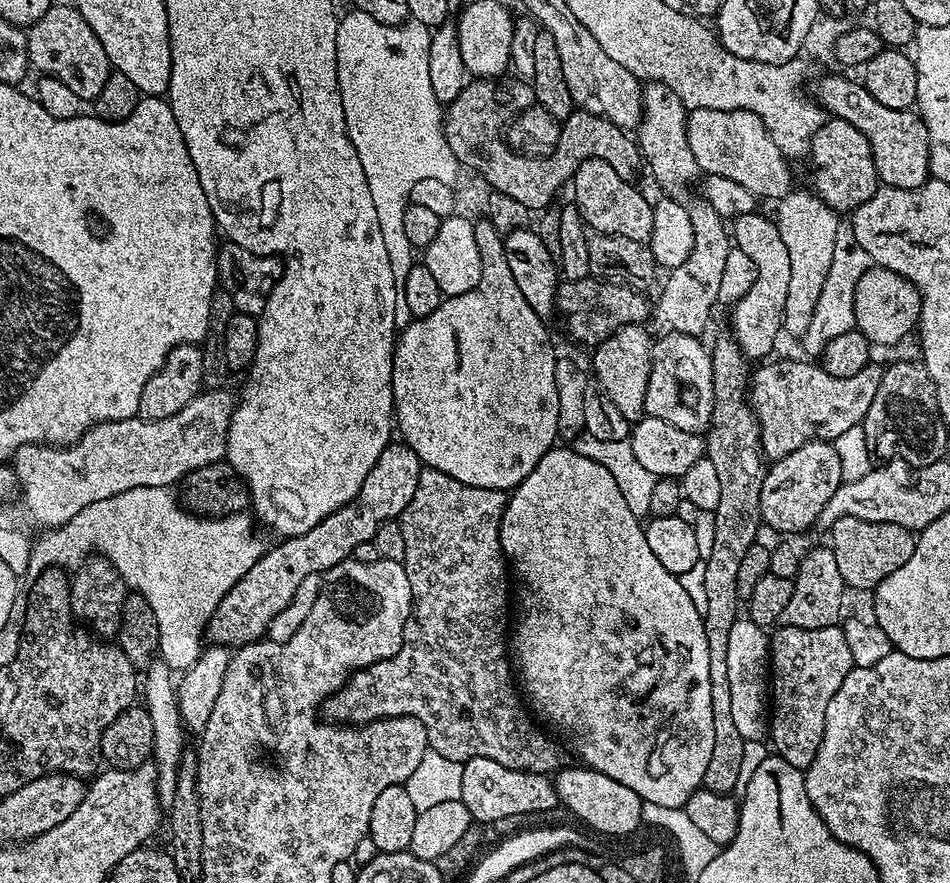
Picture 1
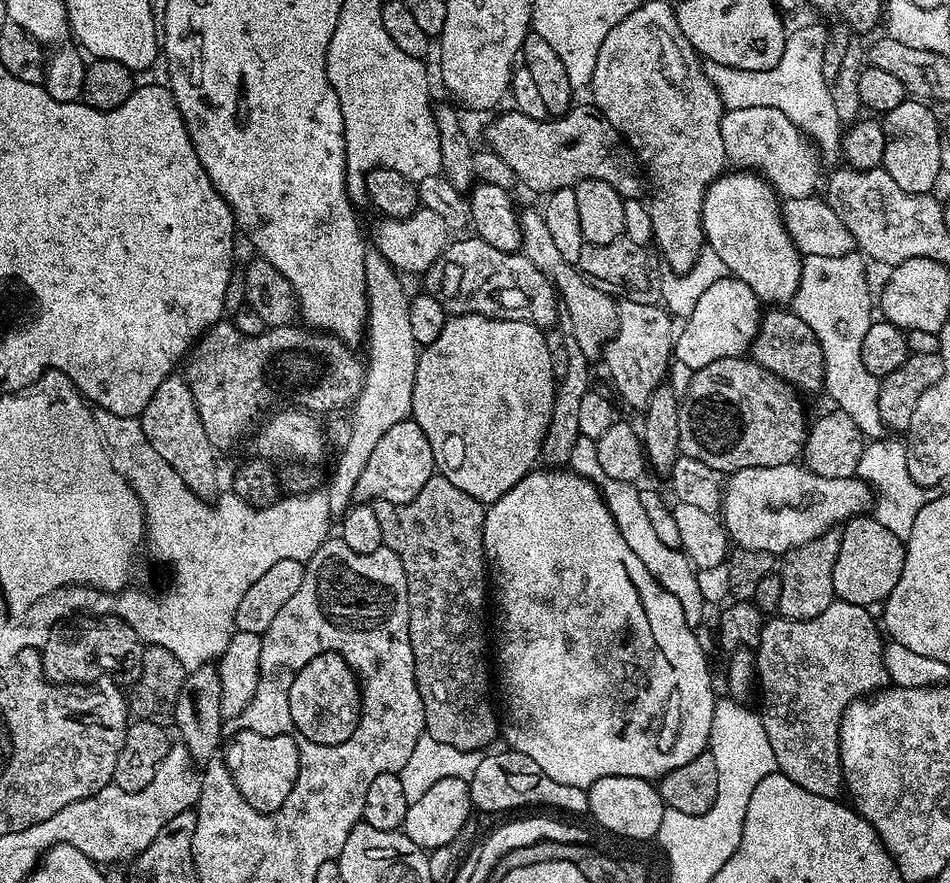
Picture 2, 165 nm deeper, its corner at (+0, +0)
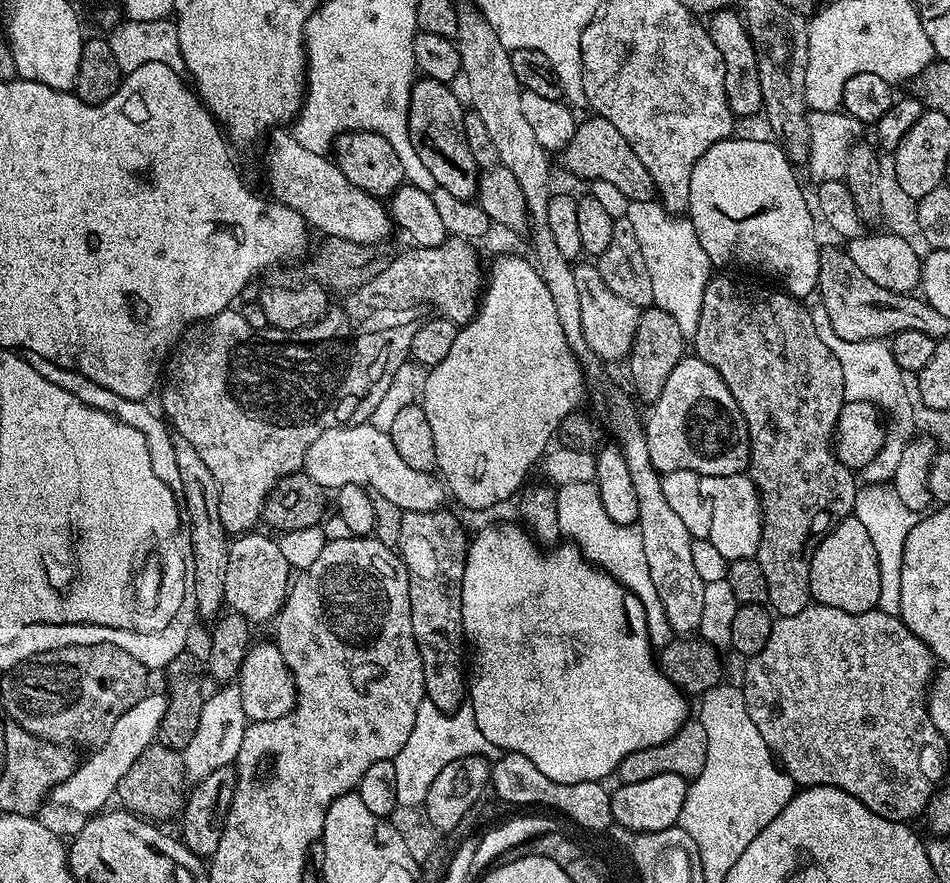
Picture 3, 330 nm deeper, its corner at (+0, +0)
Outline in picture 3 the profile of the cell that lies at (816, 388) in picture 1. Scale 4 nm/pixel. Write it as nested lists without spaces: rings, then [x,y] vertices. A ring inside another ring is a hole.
[[[694,354],[685,355],[683,360],[674,366],[670,378],[666,378],[666,387],[662,394],[646,412],[643,421],[646,442],[650,446],[650,462],[657,472],[673,472],[686,470],[697,472],[702,476],[738,476],[748,467],[748,424],[742,418],[742,410],[738,410],[738,402],[734,402],[734,394],[722,382],[722,374],[714,370],[706,362],[702,362]]]

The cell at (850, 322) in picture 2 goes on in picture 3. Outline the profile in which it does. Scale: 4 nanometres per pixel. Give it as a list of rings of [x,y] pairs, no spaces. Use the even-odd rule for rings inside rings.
[[[820,304],[811,309],[811,314],[819,338],[830,347],[842,368],[845,400],[870,402],[887,415],[890,413],[892,422],[890,420],[887,425],[882,450],[875,455],[872,462],[860,470],[860,478],[865,485],[889,483],[895,479],[903,451],[916,432],[913,425],[916,406],[914,400],[912,402],[910,398],[910,388],[903,382],[904,373],[895,362],[891,347],[883,339],[846,342],[836,335],[830,324],[830,317]]]

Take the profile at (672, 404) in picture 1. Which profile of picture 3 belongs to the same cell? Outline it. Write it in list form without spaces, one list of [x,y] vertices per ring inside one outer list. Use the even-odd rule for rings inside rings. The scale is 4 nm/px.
[[[577,263],[574,267],[574,283],[578,285],[578,299],[582,301],[582,334],[586,334],[590,350],[594,350],[601,361],[623,361],[632,348],[641,309],[626,302],[626,298],[618,298],[618,294],[614,294],[614,290],[602,282],[602,274],[595,263]]]

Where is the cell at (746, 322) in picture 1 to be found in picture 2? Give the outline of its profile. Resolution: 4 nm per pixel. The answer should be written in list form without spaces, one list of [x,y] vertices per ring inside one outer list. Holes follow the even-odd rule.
[[[732,276],[717,280],[698,298],[694,310],[683,323],[684,328],[677,331],[673,341],[675,361],[693,372],[720,358],[743,355],[757,336],[761,315],[762,302],[750,286],[737,282]]]

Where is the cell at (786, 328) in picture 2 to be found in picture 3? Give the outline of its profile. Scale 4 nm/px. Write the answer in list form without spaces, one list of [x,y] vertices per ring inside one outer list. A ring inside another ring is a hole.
[[[713,275],[706,286],[706,294],[702,294],[702,314],[698,318],[698,330],[690,337],[691,351],[702,362],[714,366],[718,374],[722,374],[722,382],[734,394],[734,402],[738,402],[738,410],[742,410],[742,418],[748,424],[748,467],[752,481],[756,484],[760,493],[760,513],[764,515],[762,522],[762,534],[760,535],[760,545],[755,554],[755,559],[762,566],[762,574],[766,574],[766,590],[768,591],[767,603],[771,611],[777,617],[793,616],[802,610],[806,610],[809,604],[813,603],[812,591],[810,590],[810,564],[812,562],[812,552],[822,542],[826,533],[838,523],[853,515],[856,493],[858,491],[858,476],[853,469],[847,468],[836,457],[834,451],[834,433],[838,414],[844,405],[844,388],[842,368],[838,358],[834,356],[830,347],[819,338],[814,328],[814,318],[811,311],[803,308],[801,301],[792,296],[789,292],[781,290],[779,287],[755,288],[752,284],[743,284],[740,280],[735,280],[732,276]]]

